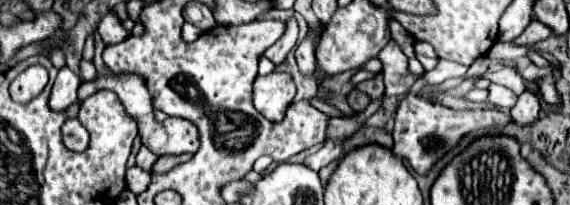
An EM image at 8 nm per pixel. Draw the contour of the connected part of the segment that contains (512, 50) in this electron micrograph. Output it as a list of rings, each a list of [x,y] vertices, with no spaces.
[[[499,41],[497,45],[493,45],[493,47],[491,47],[489,57],[499,59],[499,61],[503,61],[503,59],[515,61],[515,59],[523,57],[527,51],[529,51],[529,47],[517,47],[517,45],[513,45],[513,43],[501,43],[501,41]]]

